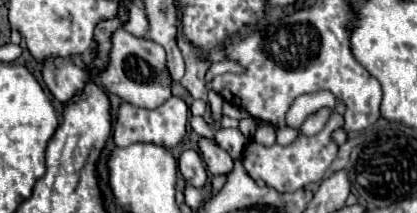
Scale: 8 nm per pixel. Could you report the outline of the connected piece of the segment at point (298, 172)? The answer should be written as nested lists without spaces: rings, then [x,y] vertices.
[[[339,114],[335,116],[333,122],[325,124],[325,128],[319,134],[315,134],[315,136],[299,136],[289,146],[273,144],[271,148],[265,148],[265,146],[251,140],[245,146],[241,162],[243,162],[245,170],[247,170],[247,174],[251,174],[251,178],[261,178],[267,186],[271,186],[271,188],[275,188],[279,192],[295,192],[295,190],[303,188],[305,184],[321,180],[323,172],[333,162],[333,158],[337,154],[337,144],[331,142],[331,132],[335,128],[341,128],[341,116]]]

